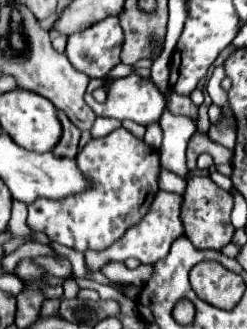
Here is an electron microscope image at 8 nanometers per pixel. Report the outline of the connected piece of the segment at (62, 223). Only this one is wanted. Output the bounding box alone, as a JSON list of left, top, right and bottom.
[28,127,160,253]

